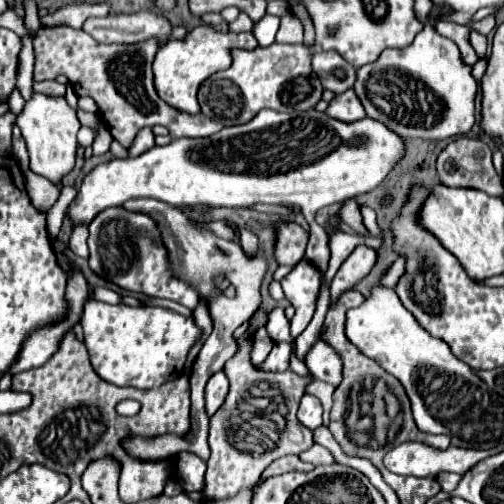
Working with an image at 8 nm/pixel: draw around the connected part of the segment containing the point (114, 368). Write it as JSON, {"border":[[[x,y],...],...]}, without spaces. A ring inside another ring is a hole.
{"border":[[[90,300],[80,316],[84,328],[84,344],[90,354],[94,372],[116,386],[156,388],[182,374],[186,354],[198,340],[200,330],[194,318],[184,318],[166,308],[104,304]]]}

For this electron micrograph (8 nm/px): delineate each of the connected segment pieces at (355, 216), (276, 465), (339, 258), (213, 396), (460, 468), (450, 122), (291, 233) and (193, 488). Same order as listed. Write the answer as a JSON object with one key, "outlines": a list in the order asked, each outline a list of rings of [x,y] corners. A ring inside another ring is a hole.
{"outlines":[[[[354,200],[344,202],[344,206],[342,206],[342,220],[344,220],[348,226],[352,226],[358,234],[368,234],[366,228],[364,228],[364,224],[362,224],[362,216],[360,216],[358,204],[356,204]]],[[[284,456],[284,458],[278,458],[276,462],[272,462],[266,470],[264,470],[264,478],[268,476],[280,476],[280,474],[286,474],[286,472],[294,472],[294,470],[298,470],[298,472],[308,472],[308,470],[312,470],[314,468],[314,464],[308,464],[308,462],[302,462],[298,456]]],[[[336,231],[332,235],[331,240],[329,241],[331,258],[328,270],[324,275],[324,282],[332,281],[342,263],[358,245],[366,245],[377,250],[382,245],[382,240],[375,236],[366,237],[356,234],[347,234],[342,231]]],[[[218,370],[206,384],[206,412],[214,414],[228,394],[228,378],[224,370]]],[[[404,442],[384,456],[384,466],[400,476],[436,476],[438,472],[466,474],[486,456],[490,456],[486,450],[464,450],[456,446],[438,450],[422,442]]],[[[426,26],[410,46],[406,48],[388,48],[374,64],[366,64],[358,70],[358,80],[354,84],[356,96],[366,108],[366,116],[374,118],[398,136],[406,138],[426,138],[426,140],[444,140],[450,136],[466,134],[474,124],[474,98],[478,84],[470,76],[470,70],[452,40],[440,36],[434,26]]],[[[278,224],[278,242],[276,242],[276,260],[278,264],[294,266],[302,260],[308,244],[308,234],[298,224]]],[[[180,452],[178,454],[178,480],[186,492],[200,492],[204,486],[204,472],[206,462],[200,460],[192,452]]]]}

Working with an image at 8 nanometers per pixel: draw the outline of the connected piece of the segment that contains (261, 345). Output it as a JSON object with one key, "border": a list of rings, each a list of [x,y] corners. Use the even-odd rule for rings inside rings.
{"border":[[[265,327],[260,328],[258,332],[256,332],[256,336],[254,336],[254,350],[252,350],[252,362],[254,364],[262,364],[266,358],[268,358],[268,354],[270,354],[270,350],[272,350],[272,338],[268,336],[268,332]]]}

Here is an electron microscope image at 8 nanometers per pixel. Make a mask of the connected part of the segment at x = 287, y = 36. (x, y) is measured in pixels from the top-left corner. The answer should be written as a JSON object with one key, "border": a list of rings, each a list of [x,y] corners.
{"border":[[[288,12],[284,18],[280,18],[280,30],[276,34],[276,42],[286,42],[286,44],[298,44],[302,42],[302,24],[298,16]]]}

